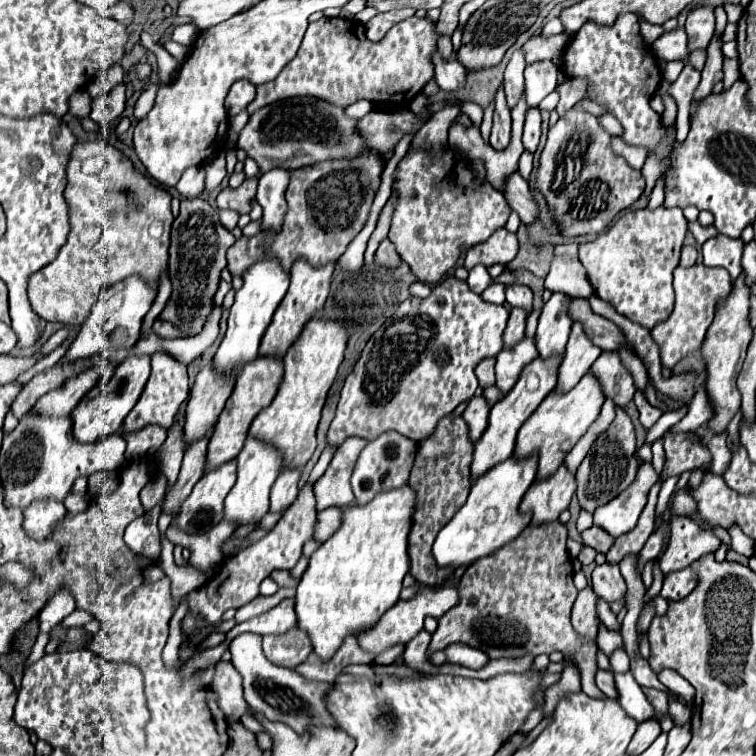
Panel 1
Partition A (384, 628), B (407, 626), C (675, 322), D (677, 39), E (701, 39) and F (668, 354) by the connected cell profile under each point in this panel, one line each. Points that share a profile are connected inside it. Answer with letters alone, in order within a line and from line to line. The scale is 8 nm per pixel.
A B
C F
D
E

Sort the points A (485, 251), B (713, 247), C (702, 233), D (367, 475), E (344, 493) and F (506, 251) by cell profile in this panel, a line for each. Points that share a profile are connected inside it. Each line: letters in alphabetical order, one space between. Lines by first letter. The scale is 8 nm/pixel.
A F
B
C
D
E

